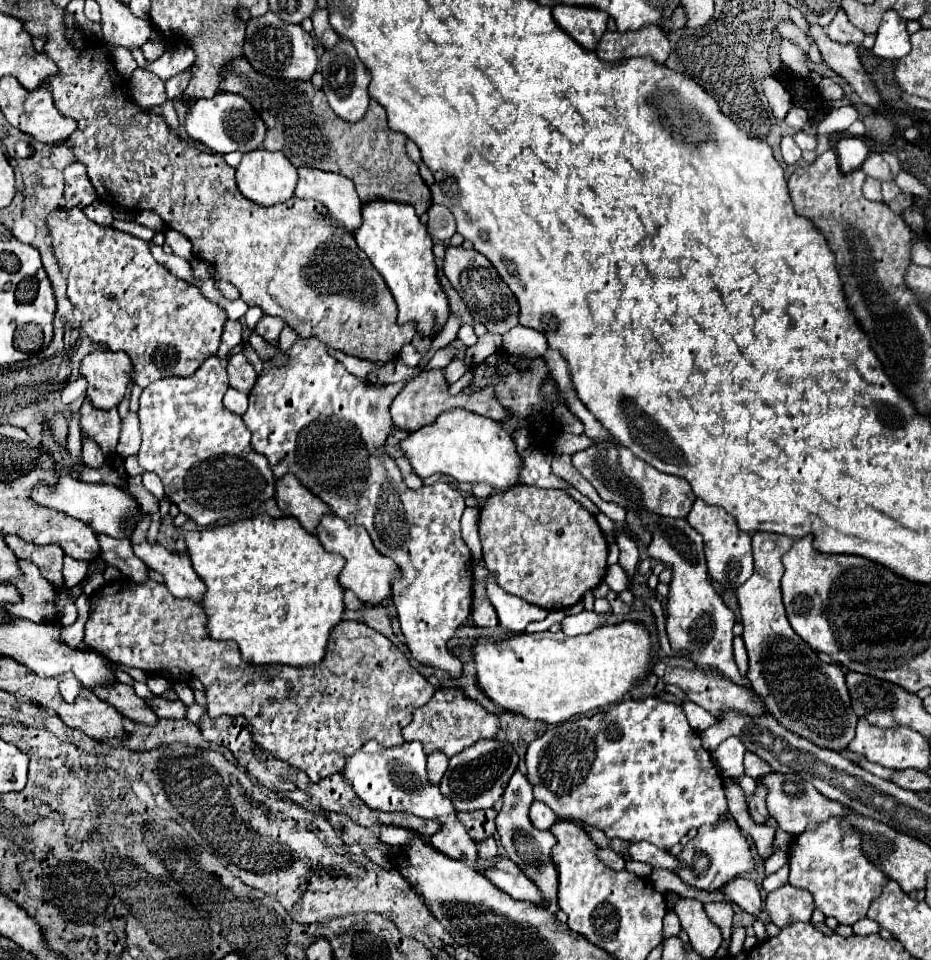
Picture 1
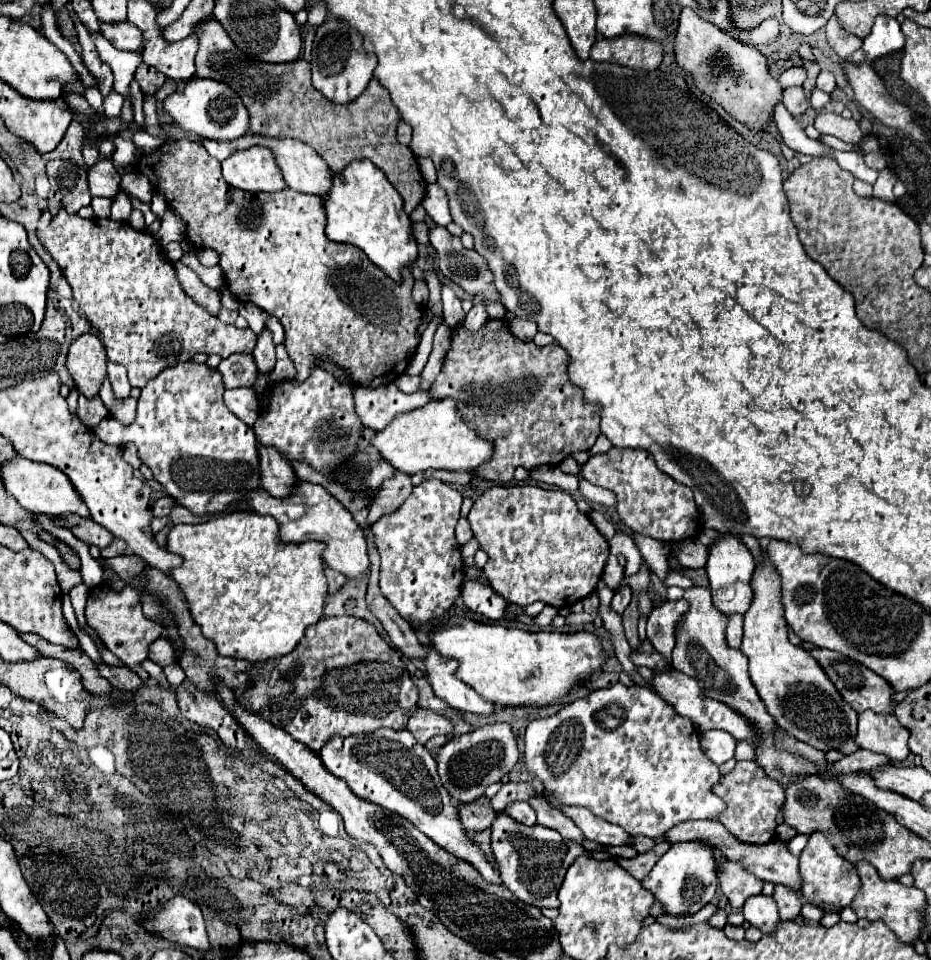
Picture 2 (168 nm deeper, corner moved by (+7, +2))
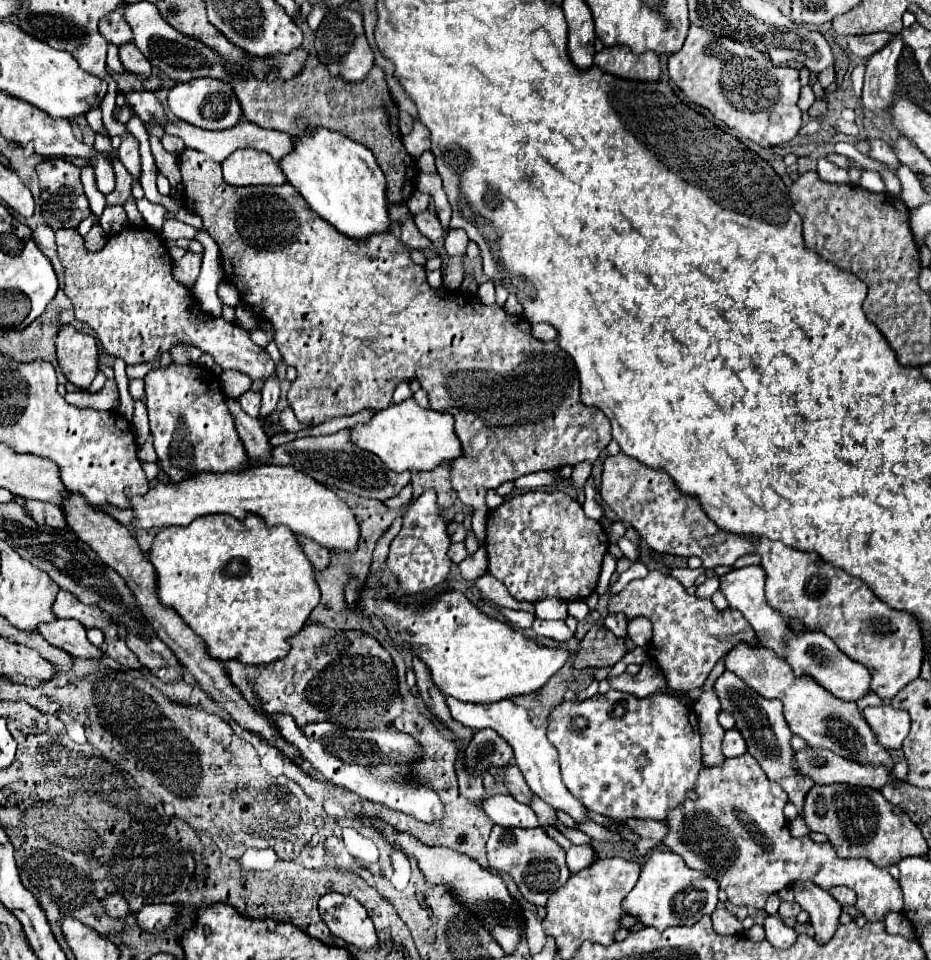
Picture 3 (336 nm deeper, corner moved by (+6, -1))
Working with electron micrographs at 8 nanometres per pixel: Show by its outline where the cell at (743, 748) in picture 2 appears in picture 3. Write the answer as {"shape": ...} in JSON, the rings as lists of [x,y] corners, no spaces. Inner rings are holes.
{"shape":[[[737,728],[725,730],[723,742],[721,742],[721,752],[725,754],[725,758],[735,758],[735,756],[741,756],[741,754],[747,752],[745,740],[743,740],[743,736]]]}

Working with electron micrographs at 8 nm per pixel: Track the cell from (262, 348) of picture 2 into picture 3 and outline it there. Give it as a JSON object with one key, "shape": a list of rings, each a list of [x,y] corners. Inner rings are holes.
{"shape":[[[275,376],[265,380],[261,396],[263,396],[263,404],[261,404],[261,416],[259,418],[265,420],[265,418],[269,418],[275,412],[277,402],[279,402],[279,380]]]}

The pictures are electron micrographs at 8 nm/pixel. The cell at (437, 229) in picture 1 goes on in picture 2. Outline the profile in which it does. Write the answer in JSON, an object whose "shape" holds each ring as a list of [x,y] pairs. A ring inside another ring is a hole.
{"shape":[[[432,183],[428,185],[426,189],[426,197],[422,201],[422,207],[426,209],[428,217],[438,225],[438,227],[446,227],[448,223],[452,223],[452,217],[450,217],[450,211],[448,211],[448,199],[446,199],[446,193],[440,185]]]}

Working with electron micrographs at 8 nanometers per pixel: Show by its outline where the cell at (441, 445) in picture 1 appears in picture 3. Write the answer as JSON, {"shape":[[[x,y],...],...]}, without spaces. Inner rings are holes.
{"shape":[[[415,398],[373,412],[371,420],[351,428],[351,438],[355,446],[377,454],[395,472],[433,470],[461,456],[461,442],[453,430],[453,416],[421,408]]]}

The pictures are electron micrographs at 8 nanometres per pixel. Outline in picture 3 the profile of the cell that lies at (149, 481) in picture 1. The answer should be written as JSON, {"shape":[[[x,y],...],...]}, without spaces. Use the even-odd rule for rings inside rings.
{"shape":[[[135,400],[133,426],[135,426],[137,442],[143,444],[143,442],[149,438],[149,420],[147,420],[147,408],[145,408],[145,402],[143,402],[143,400]]]}

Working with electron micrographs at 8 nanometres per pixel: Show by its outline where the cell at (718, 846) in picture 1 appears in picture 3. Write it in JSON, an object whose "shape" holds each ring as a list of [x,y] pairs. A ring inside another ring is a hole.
{"shape":[[[653,850],[651,856],[643,862],[639,880],[621,904],[625,914],[637,918],[641,926],[653,926],[665,930],[669,926],[693,926],[701,916],[713,914],[717,906],[719,886],[707,874],[687,868],[681,856],[667,850]]]}

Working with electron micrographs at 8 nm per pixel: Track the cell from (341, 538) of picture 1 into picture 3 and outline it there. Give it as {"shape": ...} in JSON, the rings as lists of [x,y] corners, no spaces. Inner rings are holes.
{"shape":[[[263,464],[263,466],[253,466],[247,470],[241,470],[237,474],[195,474],[193,478],[187,478],[185,482],[179,482],[177,486],[173,484],[163,484],[159,482],[155,488],[151,488],[147,494],[141,496],[129,496],[131,500],[131,510],[135,518],[131,520],[131,526],[135,530],[147,530],[147,528],[165,528],[165,526],[187,526],[195,518],[205,516],[205,514],[229,514],[237,520],[245,520],[247,512],[265,518],[267,526],[277,526],[283,524],[295,534],[305,534],[319,542],[321,546],[329,550],[341,550],[341,552],[353,552],[357,548],[359,540],[359,524],[355,520],[353,510],[335,496],[333,490],[327,486],[321,486],[307,474],[301,474],[293,470],[293,466],[273,466],[273,464]]]}

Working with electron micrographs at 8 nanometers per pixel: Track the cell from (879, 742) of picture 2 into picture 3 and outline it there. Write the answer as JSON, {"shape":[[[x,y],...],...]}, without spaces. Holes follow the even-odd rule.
{"shape":[[[881,704],[863,710],[863,718],[877,732],[877,740],[887,750],[901,748],[903,740],[909,734],[909,714],[897,710],[891,704]]]}

